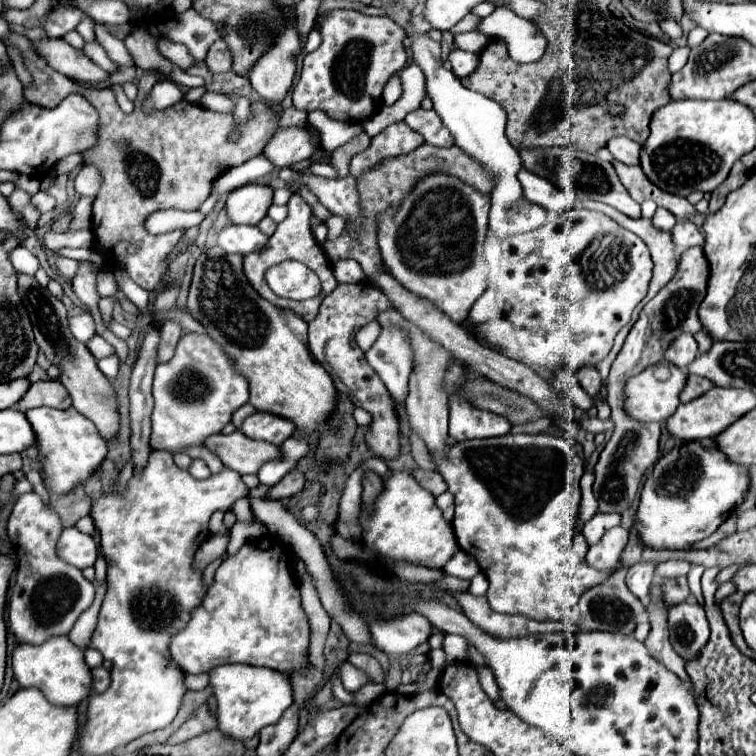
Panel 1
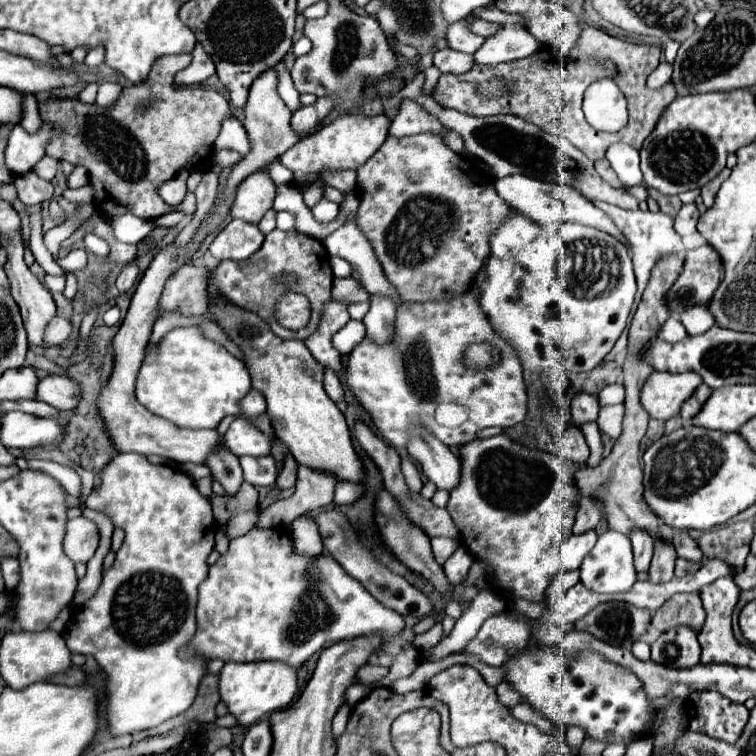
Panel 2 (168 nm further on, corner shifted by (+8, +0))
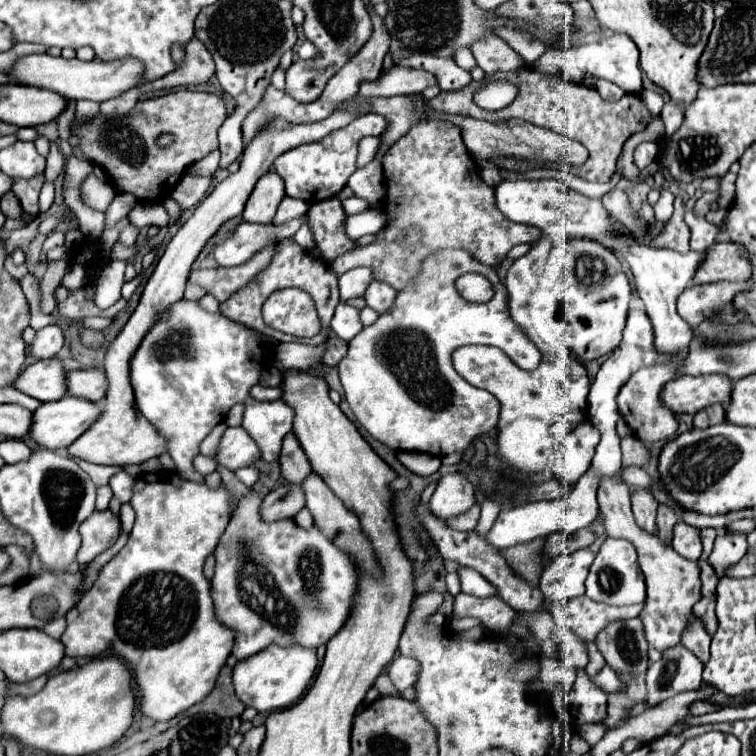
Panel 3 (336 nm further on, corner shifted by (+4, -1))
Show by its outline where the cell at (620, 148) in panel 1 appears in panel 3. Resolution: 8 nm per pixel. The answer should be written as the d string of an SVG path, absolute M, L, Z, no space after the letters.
M641 143L641 145L637 145L633 157L635 157L635 165L637 165L639 169L645 169L645 167L657 157L655 145L657 145L657 143Z

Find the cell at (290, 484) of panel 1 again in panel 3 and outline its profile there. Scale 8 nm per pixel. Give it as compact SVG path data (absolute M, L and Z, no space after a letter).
M289 433L283 439L279 463L281 463L281 477L291 485L301 485L303 477L307 477L307 473L311 473L309 461L307 461L299 441L295 441L293 433Z

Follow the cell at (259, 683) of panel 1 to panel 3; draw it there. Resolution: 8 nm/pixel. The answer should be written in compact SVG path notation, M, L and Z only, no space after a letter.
M271 645L271 649L263 649L255 657L247 657L239 661L233 669L233 687L235 695L245 707L253 707L259 713L271 713L277 709L291 707L299 701L303 691L307 689L317 667L317 655L311 649L295 647L279 647Z

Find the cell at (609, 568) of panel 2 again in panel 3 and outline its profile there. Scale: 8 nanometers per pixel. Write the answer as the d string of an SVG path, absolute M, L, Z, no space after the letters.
M607 537L589 569L589 577L585 581L587 597L605 605L635 605L645 601L645 581L643 571L637 563L637 551L631 541Z

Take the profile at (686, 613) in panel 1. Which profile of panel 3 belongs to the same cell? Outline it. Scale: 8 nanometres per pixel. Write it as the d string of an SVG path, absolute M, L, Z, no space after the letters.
M683 645L665 649L661 661L653 663L647 671L647 705L657 705L677 693L701 687L703 663L695 653Z

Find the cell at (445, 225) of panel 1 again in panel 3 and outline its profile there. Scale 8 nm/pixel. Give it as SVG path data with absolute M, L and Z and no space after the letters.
M425 121L423 125L415 125L403 135L397 143L383 157L383 171L387 177L387 195L385 195L385 227L375 235L375 241L369 245L357 245L355 249L347 251L345 255L337 257L331 267L337 275L353 269L353 267L369 267L373 271L375 281L383 281L391 285L395 291L405 289L415 281L419 275L419 265L431 255L441 249L463 249L475 261L483 265L497 265L505 259L507 251L519 243L531 243L541 237L541 231L533 225L513 223L503 217L503 213L495 205L495 189L489 187L469 155L459 129L437 125L439 121Z

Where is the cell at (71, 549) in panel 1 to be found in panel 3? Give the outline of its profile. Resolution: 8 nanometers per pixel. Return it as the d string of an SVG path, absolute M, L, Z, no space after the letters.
M109 509L95 511L81 523L79 533L83 537L83 545L77 553L77 561L81 567L85 567L89 561L93 561L99 553L109 549L117 541L119 525L119 517L115 517Z

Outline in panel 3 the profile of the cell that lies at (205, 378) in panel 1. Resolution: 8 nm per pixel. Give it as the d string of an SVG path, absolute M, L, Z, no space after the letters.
M177 301L141 341L135 359L131 359L131 383L133 383L137 409L169 439L169 455L174 461L175 472L183 479L197 483L205 481L204 477L193 469L191 461L199 454L199 443L209 435L209 431L215 425L219 425L225 419L227 411L237 403L245 405L241 425L259 445L261 457L265 461L279 459L281 441L291 431L293 411L281 399L267 403L267 401L257 401L249 395L251 387L259 381L259 373L266 368L265 365L268 365L270 357L267 356L271 353L267 353L267 350L265 355L261 339L253 331L235 321L229 321L223 315L213 315L203 311L197 305L197 301Z

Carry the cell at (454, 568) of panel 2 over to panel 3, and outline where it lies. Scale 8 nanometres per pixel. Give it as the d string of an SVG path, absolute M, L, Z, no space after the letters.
M459 567L459 581L461 581L461 591L475 595L475 597L489 597L495 595L493 585L489 585L475 569L469 567Z

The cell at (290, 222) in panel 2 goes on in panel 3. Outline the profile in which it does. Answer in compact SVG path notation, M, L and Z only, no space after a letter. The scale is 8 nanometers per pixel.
M305 215L307 217L307 221L299 227L299 231L295 233L295 241L299 243L299 245L303 245L305 249L313 249L315 247L315 241L313 241L313 233L311 233L311 227L309 227L309 215Z

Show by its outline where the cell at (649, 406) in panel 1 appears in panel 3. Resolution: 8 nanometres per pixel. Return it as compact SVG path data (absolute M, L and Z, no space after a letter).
M683 375L669 381L659 395L659 401L675 415L695 413L711 403L727 403L733 381L723 375Z

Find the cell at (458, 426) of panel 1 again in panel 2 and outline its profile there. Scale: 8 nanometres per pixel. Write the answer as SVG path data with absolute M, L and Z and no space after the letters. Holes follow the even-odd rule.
M469 286L461 294L447 296L445 300L439 302L401 304L397 308L395 336L391 336L391 344L375 344L371 338L363 338L363 342L359 342L347 358L343 384L371 416L371 424L375 432L395 448L407 448L411 424L423 426L437 440L453 448L475 440L475 434L483 428L515 426L527 414L527 392L525 392L521 362L515 350L511 348L511 344L505 342L493 330L491 322L487 320L487 314L481 308L479 290L473 286ZM473 342L489 342L497 346L501 350L501 364L485 372L465 368L461 362L463 350Z

